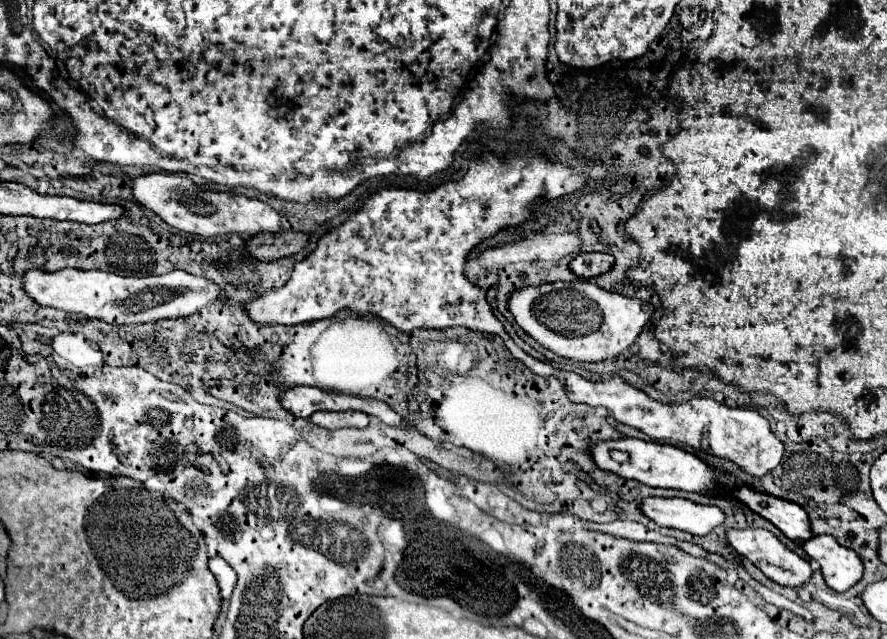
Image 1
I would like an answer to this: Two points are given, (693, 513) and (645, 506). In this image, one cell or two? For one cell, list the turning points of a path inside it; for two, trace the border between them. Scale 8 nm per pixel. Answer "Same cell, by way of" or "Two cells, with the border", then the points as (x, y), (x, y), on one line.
Same cell, by way of (653, 514)

